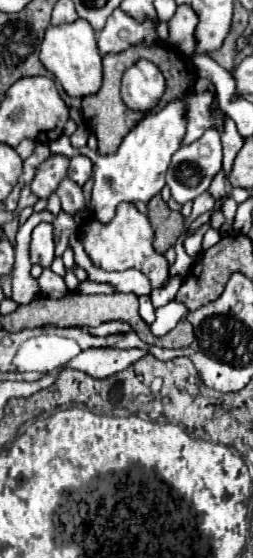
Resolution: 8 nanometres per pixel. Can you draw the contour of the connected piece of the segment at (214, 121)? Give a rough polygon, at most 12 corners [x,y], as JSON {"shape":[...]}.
{"shape":[[215,90],[189,98],[187,134],[183,144],[191,144],[211,126],[223,132],[225,114],[211,108]]}

